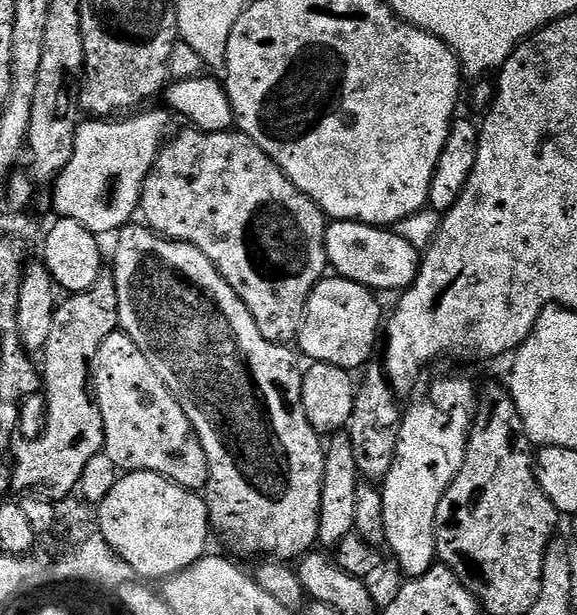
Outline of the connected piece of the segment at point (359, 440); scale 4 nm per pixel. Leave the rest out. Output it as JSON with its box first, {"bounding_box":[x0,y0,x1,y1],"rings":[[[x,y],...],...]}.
{"bounding_box":[347,363,403,482],"rings":[[[370,363],[364,369],[363,375],[365,377],[359,380],[353,394],[353,409],[347,431],[351,438],[351,450],[355,450],[358,477],[369,482],[381,482],[395,462],[395,446],[401,433],[403,404],[389,384],[389,375],[380,363]]]}

